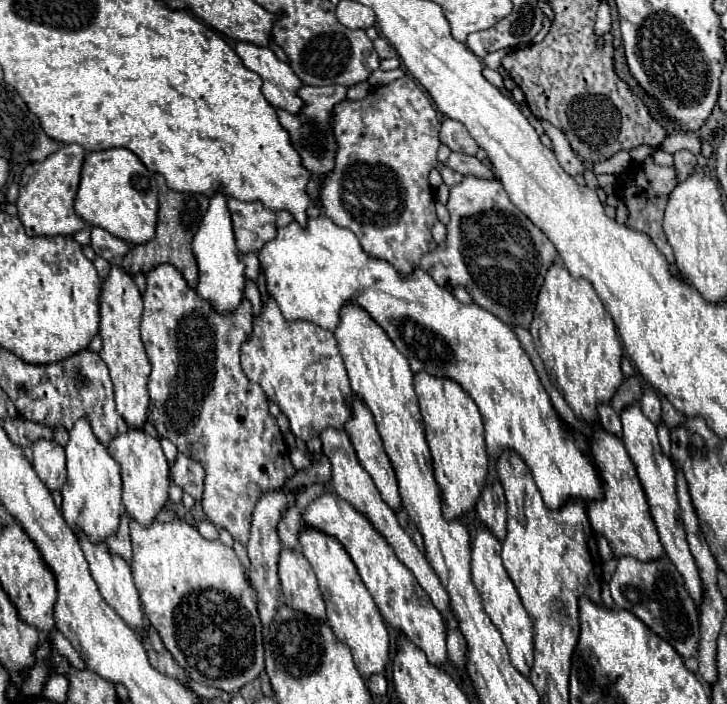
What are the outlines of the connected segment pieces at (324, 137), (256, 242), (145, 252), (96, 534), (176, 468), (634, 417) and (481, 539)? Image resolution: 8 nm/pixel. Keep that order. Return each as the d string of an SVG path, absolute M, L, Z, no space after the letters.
M328 85L328 87L302 87L298 91L298 95L304 99L304 109L298 113L298 115L290 115L286 111L278 111L278 117L280 117L280 123L282 127L290 133L290 139L292 139L292 145L298 149L298 153L302 155L302 163L304 167L312 173L312 179L308 183L308 193L310 197L316 197L318 191L320 191L320 177L322 173L330 173L332 167L334 167L334 155L336 155L336 139L334 139L334 133L328 125L328 119L330 119L330 113L334 109L336 103L340 103L344 97L346 97L346 87L342 85Z
M228 199L228 209L232 213L236 245L242 253L260 251L276 235L276 213L266 209L262 203L246 203L238 199Z
M156 175L156 179L158 179L158 197L160 197L156 237L148 243L130 247L130 251L122 259L122 267L130 275L138 275L138 273L146 275L154 267L158 267L162 263L170 263L184 275L186 283L190 283L190 287L194 289L198 285L198 265L196 265L196 259L192 255L190 243L192 243L192 237L198 231L198 225L208 209L208 197L198 195L198 193L172 191L172 189L168 189L168 185L164 183L164 179L160 175Z
M86 417L76 421L76 425L70 431L70 441L64 449L68 467L68 481L62 487L64 521L76 535L84 533L92 543L106 541L110 535L114 535L114 531L118 531L122 513L120 465L108 455L108 449L100 445L100 441L94 437Z
M178 453L174 465L170 467L170 479L186 493L190 493L196 501L200 501L204 489L204 467L198 461Z
M632 403L630 407L626 407L620 413L620 417L622 417L622 425L624 425L624 437L622 439L626 445L626 451L634 463L634 467L636 467L642 489L646 493L650 515L656 523L664 551L672 559L672 563L678 567L680 575L686 581L686 591L690 593L690 597L698 605L698 599L702 599L702 581L700 581L694 557L690 555L690 547L686 543L686 533L682 527L682 517L680 517L680 507L678 507L678 497L676 497L676 467L672 465L672 459L660 451L656 425L650 423L650 419L646 419L646 415L640 409L640 403Z
M480 529L472 541L472 581L474 587L478 589L478 593L482 595L484 601L484 609L488 613L488 617L492 619L492 623L498 627L498 631L502 633L502 639L508 647L508 655L510 655L510 663L522 673L522 675L530 675L530 667L534 661L534 639L532 639L532 619L526 613L522 599L512 583L512 579L508 577L501 559L501 543L488 531L488 529Z

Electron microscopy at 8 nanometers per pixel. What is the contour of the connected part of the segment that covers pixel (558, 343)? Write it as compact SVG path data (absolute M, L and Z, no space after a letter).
M552 263L544 283L540 287L538 299L536 299L536 309L534 309L534 319L530 325L530 333L536 343L536 351L540 353L546 371L550 375L550 381L556 385L556 389L564 395L566 403L572 407L578 419L582 421L596 421L596 407L602 401L610 401L614 391L622 383L622 371L620 371L620 359L622 359L622 345L614 327L612 317L604 309L602 301L598 299L594 287L586 279L574 279L568 269L560 263Z

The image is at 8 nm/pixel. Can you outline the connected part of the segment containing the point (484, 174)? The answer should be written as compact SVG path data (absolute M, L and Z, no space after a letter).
M450 153L446 165L462 175L474 175L478 179L494 179L494 173L490 171L490 167L486 167L482 161L466 153Z

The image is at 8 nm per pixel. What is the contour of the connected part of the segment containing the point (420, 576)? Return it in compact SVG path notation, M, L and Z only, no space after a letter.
M328 427L328 429L324 429L324 431L320 433L320 441L322 441L322 453L324 453L324 455L328 457L328 461L332 463L332 485L334 485L334 491L336 491L342 499L346 499L352 507L356 507L362 515L368 517L368 521L370 521L370 523L388 539L388 543L394 547L398 559L414 573L414 577L418 579L418 583L422 585L422 589L430 595L432 603L436 605L436 609L438 609L438 611L442 613L442 617L446 619L446 625L448 625L448 639L446 639L446 641L448 641L448 655L450 655L450 661L452 661L454 665L458 665L458 667L464 667L464 663L466 663L466 641L464 641L462 633L458 631L456 621L454 621L454 615L452 615L452 611L450 611L450 607L448 607L448 593L444 591L440 579L436 577L436 573L434 573L432 567L428 565L424 553L414 545L414 541L412 541L412 539L404 533L404 529L398 525L396 513L394 513L394 511L384 503L384 499L380 497L380 491L376 489L372 477L370 477L368 471L360 465L360 461L358 461L358 457L356 457L356 451L354 451L354 447L352 447L352 441L350 441L348 433L346 433L344 429L332 429L332 427Z

